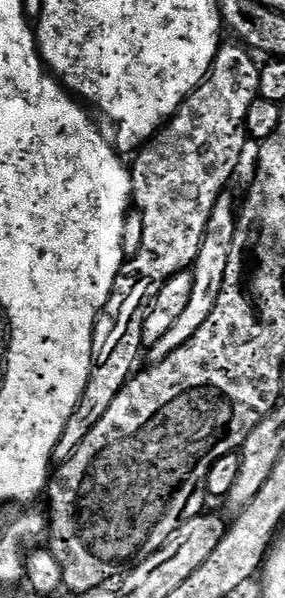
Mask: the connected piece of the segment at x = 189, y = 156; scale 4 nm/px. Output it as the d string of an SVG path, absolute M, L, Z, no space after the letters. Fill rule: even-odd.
M226 42L219 47L206 79L200 86L196 86L196 90L192 90L192 94L188 94L188 98L178 107L171 120L167 120L159 128L158 133L149 142L143 144L137 155L133 157L135 160L134 164L132 160L130 173L130 180L134 183L132 204L136 212L138 208L139 214L142 215L142 245L131 260L129 257L123 263L120 276L123 281L125 279L134 281L122 296L122 305L114 316L114 325L111 326L106 341L103 344L101 341L97 345L94 353L94 368L90 372L88 386L84 386L84 394L76 410L72 410L72 418L68 418L64 426L64 434L60 434L60 442L56 442L55 461L67 460L76 450L76 446L80 446L84 438L88 438L88 430L92 430L92 426L96 426L96 422L100 422L100 418L108 414L108 406L116 402L116 394L120 394L122 387L139 367L138 355L141 352L143 355L144 352L142 343L146 317L143 311L144 305L158 293L164 282L168 282L178 272L187 271L193 265L196 254L200 254L200 242L204 238L204 230L208 226L212 206L216 206L216 202L227 191L226 183L233 178L234 171L237 170L238 163L246 152L248 135L245 119L248 116L248 108L259 97L261 67L259 62L253 60L254 56L250 48L238 42L233 43Z

